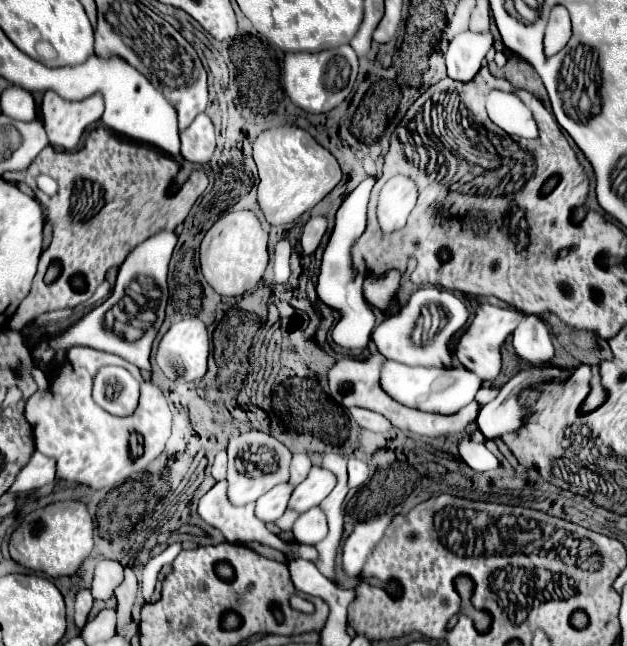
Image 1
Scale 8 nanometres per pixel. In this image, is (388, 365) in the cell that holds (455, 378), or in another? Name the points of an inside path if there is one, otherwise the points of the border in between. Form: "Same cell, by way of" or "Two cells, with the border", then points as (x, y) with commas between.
Same cell, by way of (421, 375)

